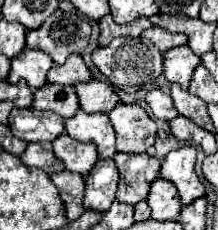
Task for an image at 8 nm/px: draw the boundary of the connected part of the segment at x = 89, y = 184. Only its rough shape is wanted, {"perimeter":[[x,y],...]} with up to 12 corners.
{"perimeter":[[97,160],[85,176],[85,208],[105,212],[115,200],[119,172]]}

